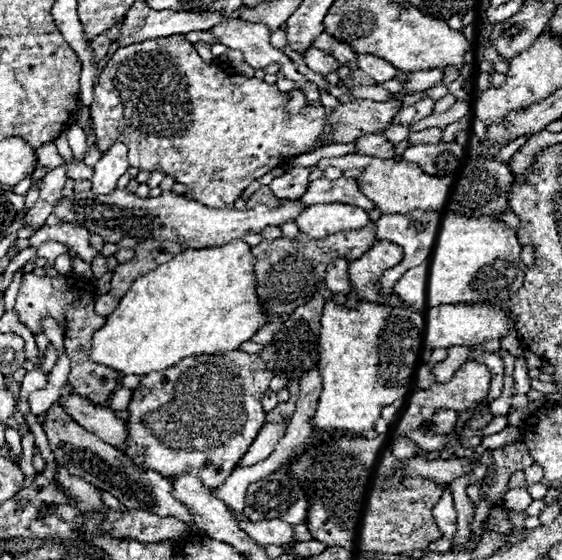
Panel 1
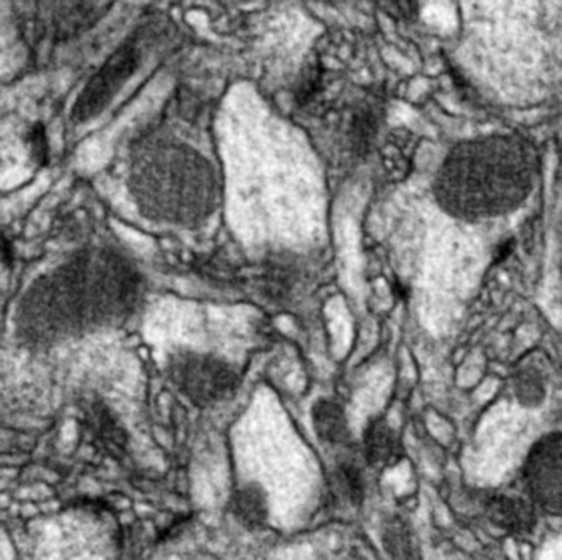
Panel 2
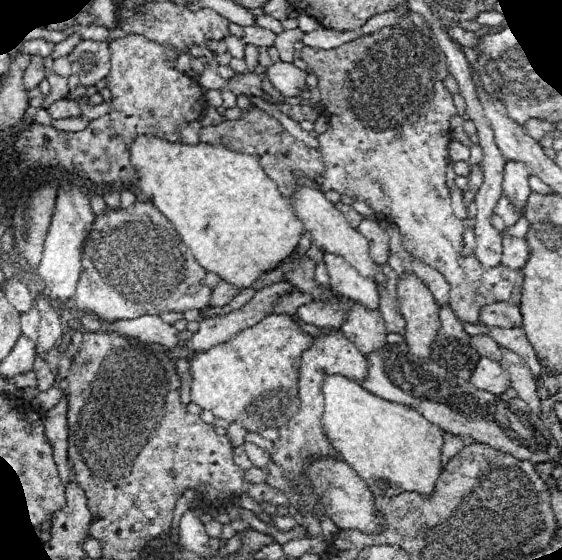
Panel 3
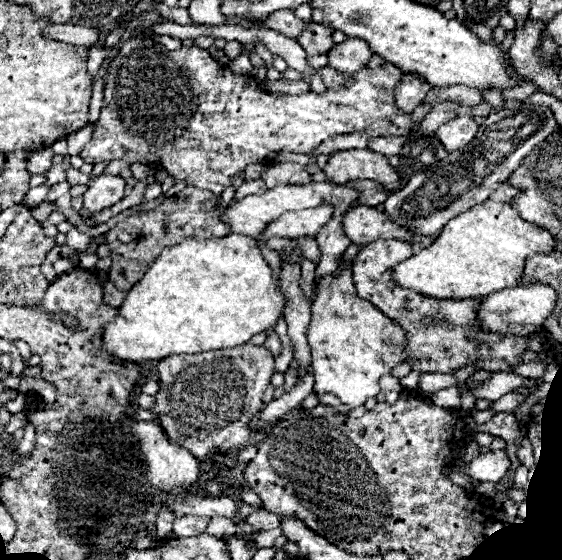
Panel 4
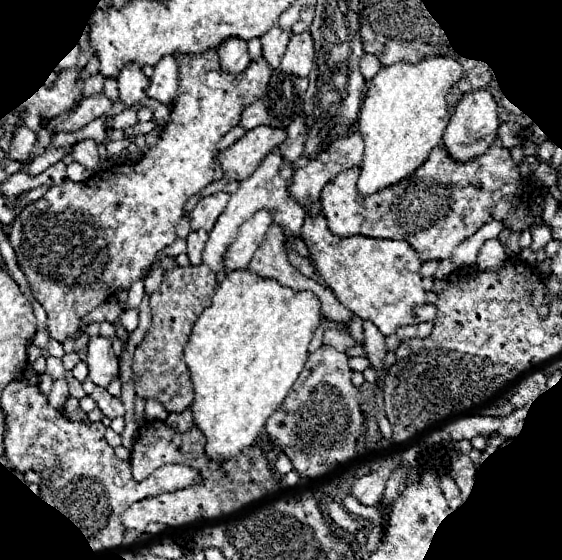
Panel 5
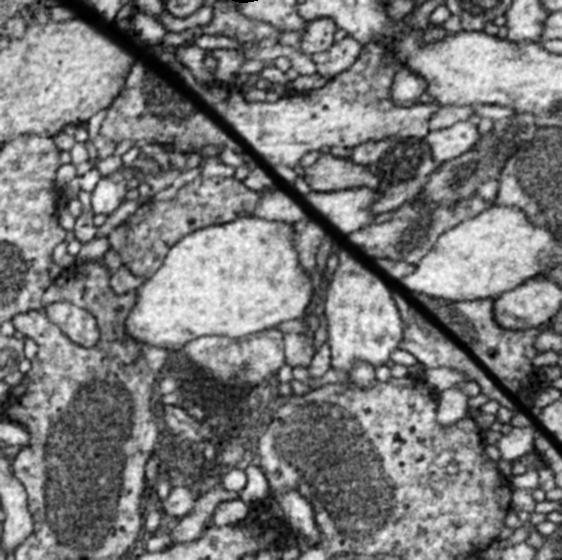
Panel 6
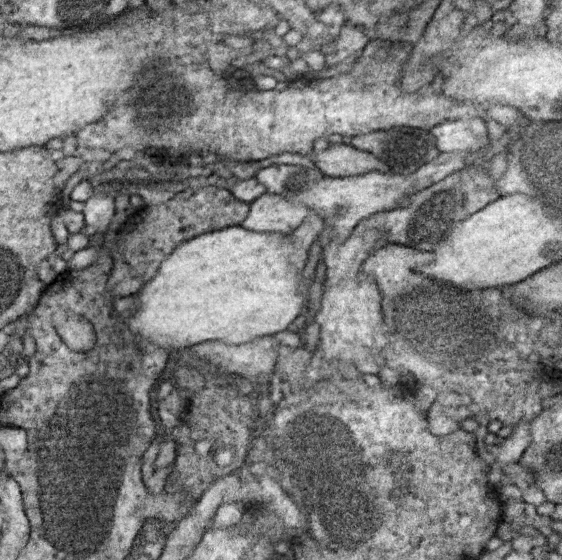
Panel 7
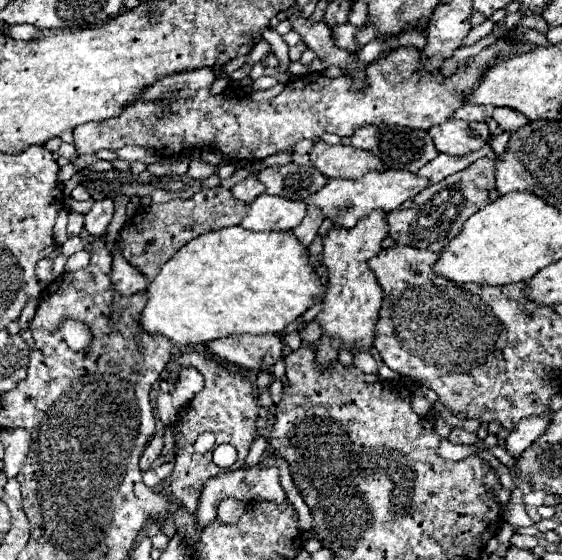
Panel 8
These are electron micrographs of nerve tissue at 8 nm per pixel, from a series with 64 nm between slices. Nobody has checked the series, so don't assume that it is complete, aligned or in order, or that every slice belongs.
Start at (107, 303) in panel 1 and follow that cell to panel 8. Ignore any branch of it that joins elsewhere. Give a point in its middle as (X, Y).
(125, 279)

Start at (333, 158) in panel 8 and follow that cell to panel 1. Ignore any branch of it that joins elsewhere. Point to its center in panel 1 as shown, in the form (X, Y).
(473, 187)

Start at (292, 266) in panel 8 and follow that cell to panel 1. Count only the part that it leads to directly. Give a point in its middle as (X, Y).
(202, 303)

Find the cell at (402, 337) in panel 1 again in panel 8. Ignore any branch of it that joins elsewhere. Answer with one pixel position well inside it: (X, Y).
(354, 299)

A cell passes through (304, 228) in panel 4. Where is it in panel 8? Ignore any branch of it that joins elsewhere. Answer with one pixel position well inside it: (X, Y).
(268, 213)

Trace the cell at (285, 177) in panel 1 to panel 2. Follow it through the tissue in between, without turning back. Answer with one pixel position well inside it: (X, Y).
(382, 299)

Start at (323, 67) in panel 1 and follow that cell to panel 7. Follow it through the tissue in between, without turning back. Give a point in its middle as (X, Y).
(332, 17)

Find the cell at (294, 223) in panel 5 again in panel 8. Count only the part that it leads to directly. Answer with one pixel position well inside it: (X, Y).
(345, 202)

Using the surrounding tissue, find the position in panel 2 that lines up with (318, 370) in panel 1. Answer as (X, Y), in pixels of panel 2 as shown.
(193, 291)

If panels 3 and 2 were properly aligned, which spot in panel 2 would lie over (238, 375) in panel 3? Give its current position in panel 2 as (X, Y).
(192, 335)

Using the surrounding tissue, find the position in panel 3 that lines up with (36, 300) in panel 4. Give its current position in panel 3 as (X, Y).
(157, 68)

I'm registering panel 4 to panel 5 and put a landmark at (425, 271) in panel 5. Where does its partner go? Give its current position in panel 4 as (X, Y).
(391, 369)

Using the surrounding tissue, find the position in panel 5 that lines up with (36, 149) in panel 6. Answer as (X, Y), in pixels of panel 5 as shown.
(21, 389)

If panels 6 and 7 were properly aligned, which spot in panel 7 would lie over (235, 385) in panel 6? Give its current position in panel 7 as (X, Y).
(227, 394)

